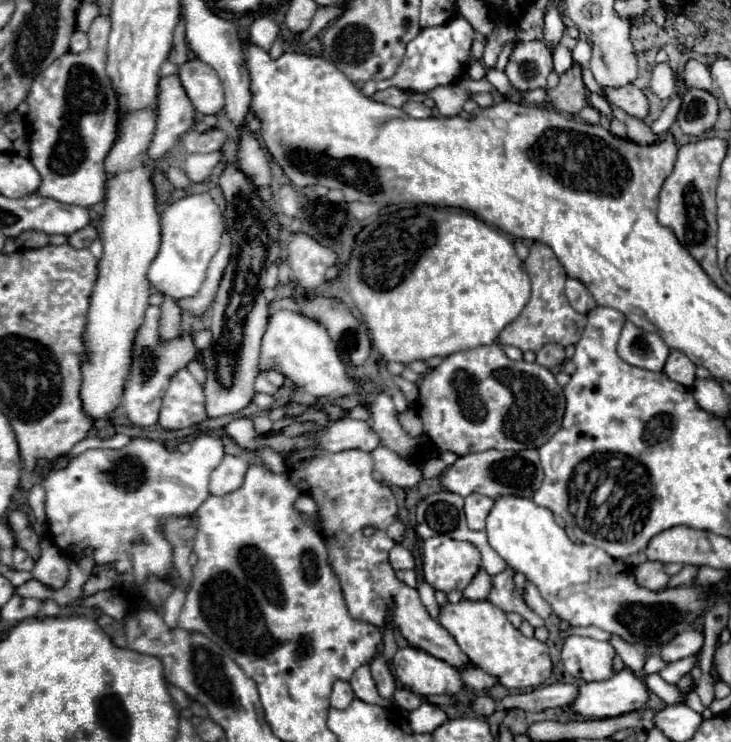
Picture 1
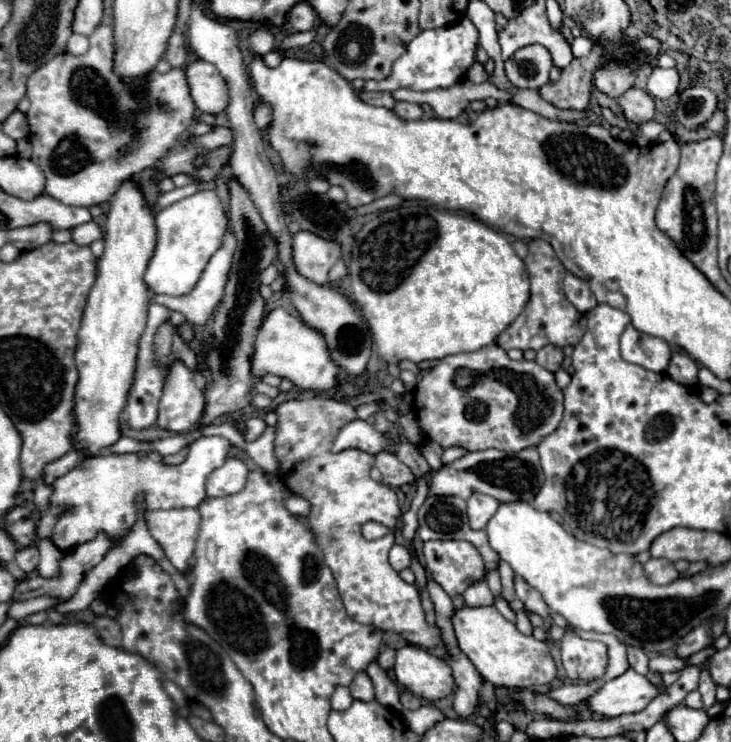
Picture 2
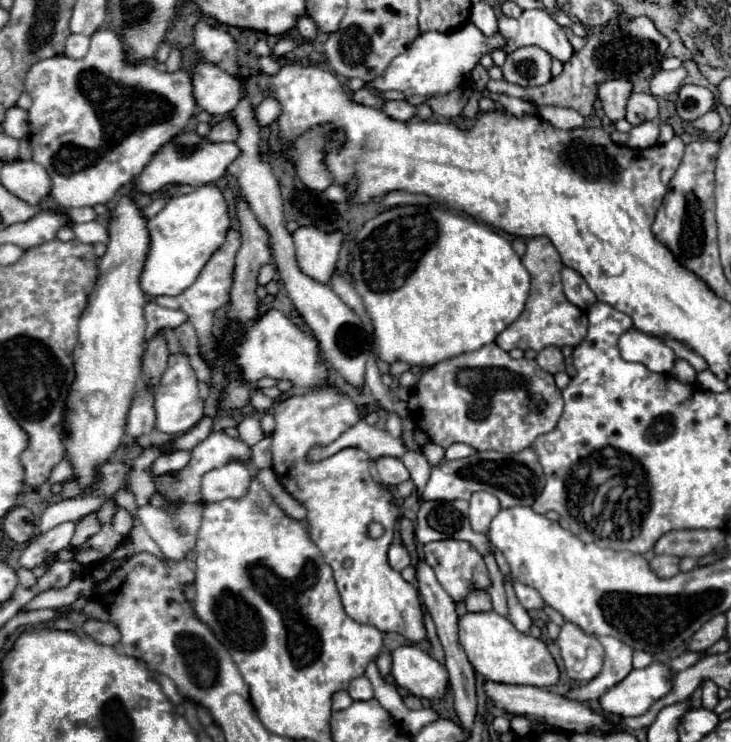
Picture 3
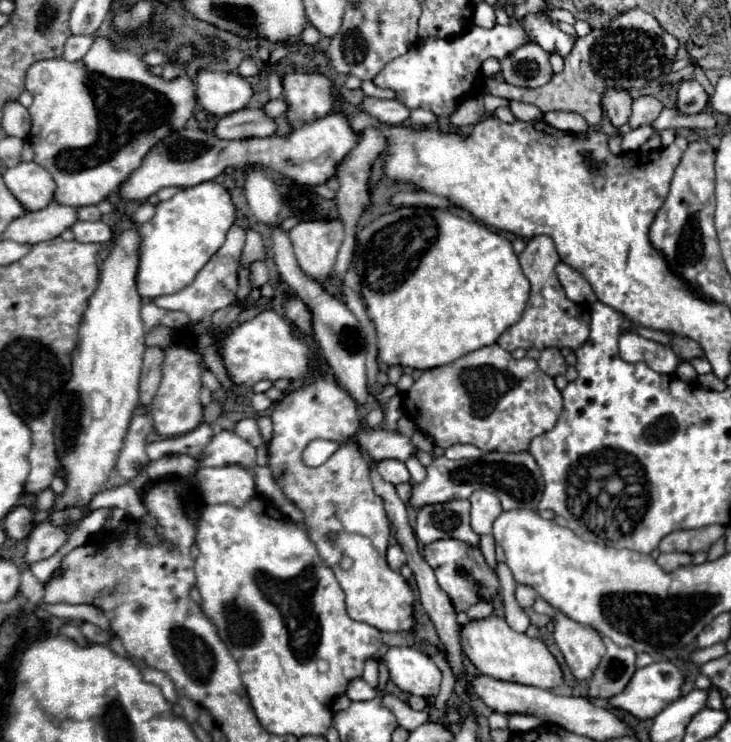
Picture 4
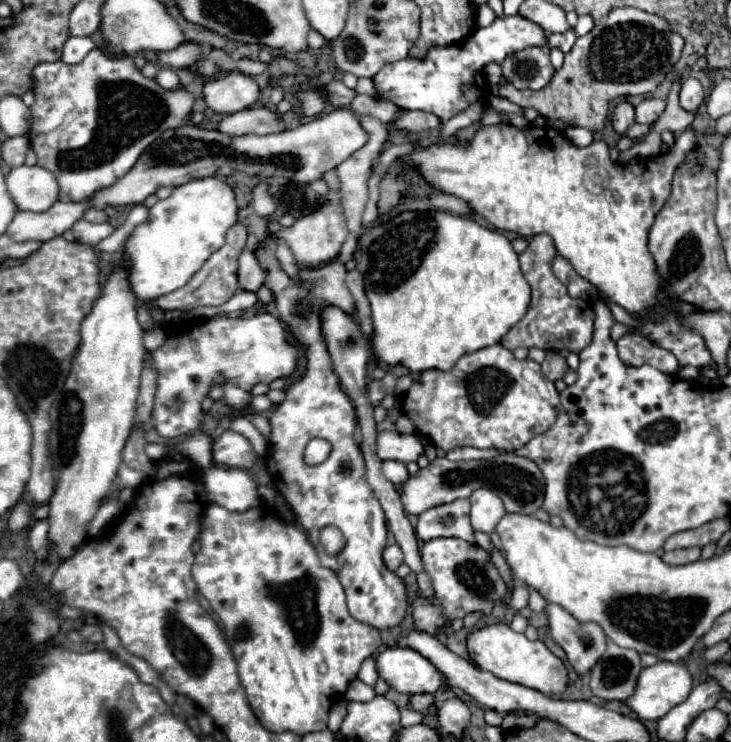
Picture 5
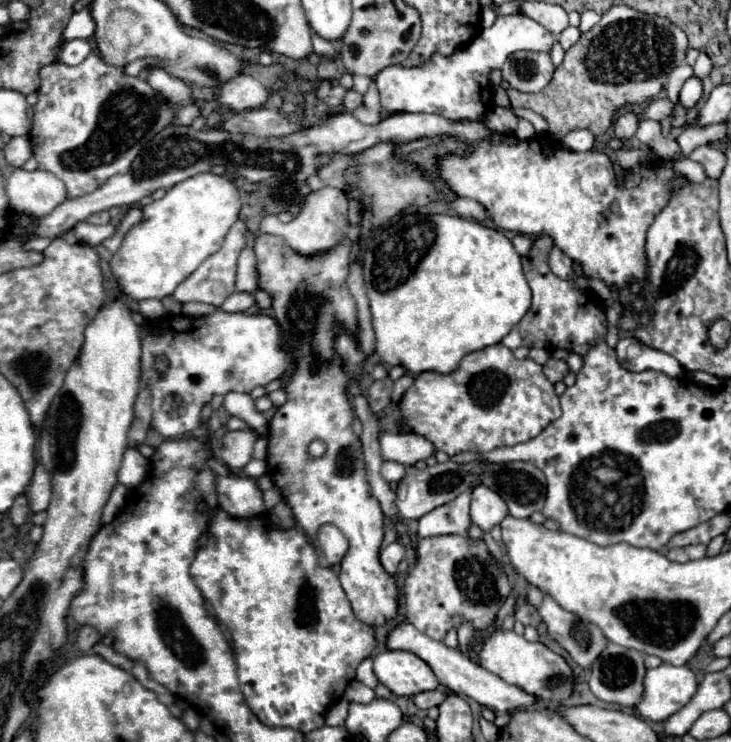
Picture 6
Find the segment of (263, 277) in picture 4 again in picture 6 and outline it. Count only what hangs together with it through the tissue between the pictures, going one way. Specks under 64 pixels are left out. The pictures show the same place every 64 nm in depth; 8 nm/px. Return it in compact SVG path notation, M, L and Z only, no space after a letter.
M244 248L238 258L238 274L236 274L236 290L254 294L258 290L258 272L256 258L252 248Z

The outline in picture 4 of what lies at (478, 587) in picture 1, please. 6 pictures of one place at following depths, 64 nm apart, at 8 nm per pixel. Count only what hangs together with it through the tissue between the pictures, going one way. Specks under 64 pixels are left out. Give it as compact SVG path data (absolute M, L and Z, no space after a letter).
M480 600L478 604L474 604L468 612L466 612L466 616L468 616L468 620L480 620L480 618L488 618L492 614L492 604L490 602L484 602L484 600Z

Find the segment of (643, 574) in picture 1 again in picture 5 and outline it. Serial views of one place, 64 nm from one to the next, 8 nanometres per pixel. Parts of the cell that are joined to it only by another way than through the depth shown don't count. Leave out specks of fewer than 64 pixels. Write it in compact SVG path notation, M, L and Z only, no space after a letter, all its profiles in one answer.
M682 548L682 550L672 550L672 552L666 552L662 556L662 560L670 566L678 566L678 564L688 564L688 562L696 562L700 558L700 552L702 548Z

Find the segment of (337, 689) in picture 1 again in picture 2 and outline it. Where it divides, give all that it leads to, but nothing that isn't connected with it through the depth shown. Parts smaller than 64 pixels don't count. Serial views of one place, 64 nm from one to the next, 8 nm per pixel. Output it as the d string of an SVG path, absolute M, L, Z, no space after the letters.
M344 686L336 688L334 694L332 694L332 708L334 708L334 710L346 710L350 704L352 704L350 690L344 688Z

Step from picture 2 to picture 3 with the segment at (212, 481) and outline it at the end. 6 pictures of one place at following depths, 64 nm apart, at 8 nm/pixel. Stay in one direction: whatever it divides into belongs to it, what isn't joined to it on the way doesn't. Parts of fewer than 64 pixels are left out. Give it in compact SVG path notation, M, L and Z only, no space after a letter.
M228 462L222 468L210 470L202 476L202 502L220 502L226 498L242 498L250 486L250 472L244 462Z

